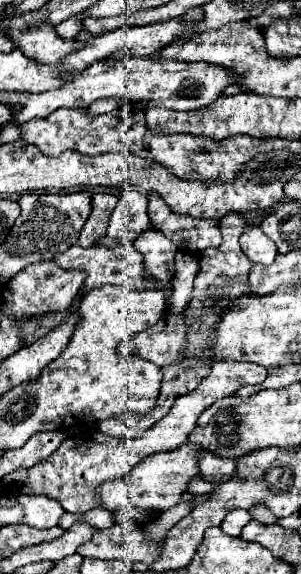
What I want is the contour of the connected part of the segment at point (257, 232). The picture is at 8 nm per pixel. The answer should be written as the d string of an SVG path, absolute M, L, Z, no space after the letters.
M256 226L248 228L240 236L240 248L248 256L248 260L256 264L272 264L278 254L274 242Z

